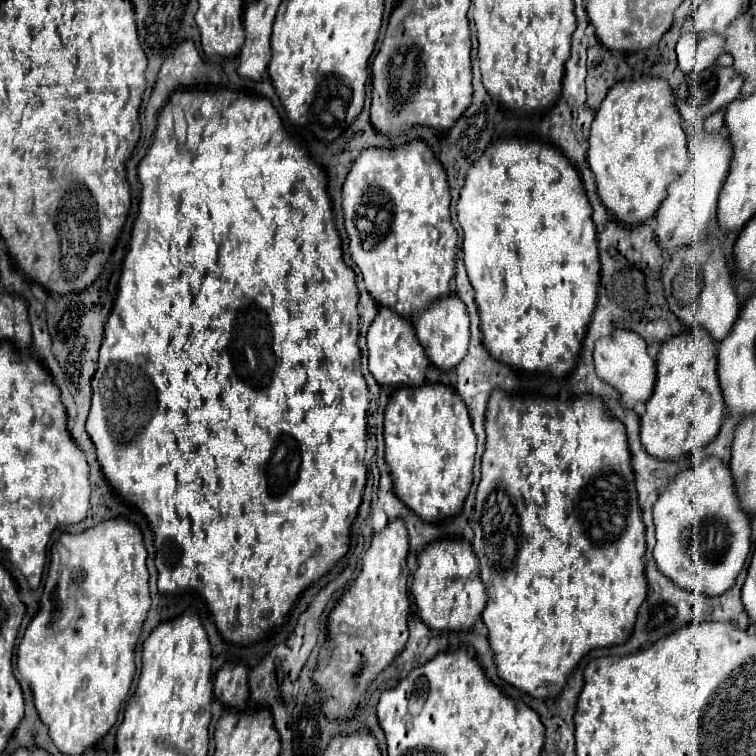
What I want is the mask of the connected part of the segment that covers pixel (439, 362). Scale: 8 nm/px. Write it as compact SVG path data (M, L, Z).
M446 295L440 301L434 301L428 309L424 309L416 321L416 339L424 347L430 363L440 371L454 369L462 359L464 353L468 353L468 341L470 341L470 319L466 305L456 299L454 295Z

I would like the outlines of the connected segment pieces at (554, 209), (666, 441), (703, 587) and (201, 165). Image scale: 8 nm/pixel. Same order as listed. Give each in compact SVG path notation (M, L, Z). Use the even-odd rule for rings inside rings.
M522 139L498 141L468 171L456 209L464 231L464 265L474 287L484 347L496 361L518 371L566 377L576 367L600 283L596 227L576 169L550 145L522 143Z
M696 327L662 343L656 357L656 385L640 421L644 449L662 461L680 459L708 445L720 431L724 419L724 397L716 375L716 345L712 337Z
M718 457L702 459L668 485L654 503L654 525L654 559L674 585L700 595L722 595L734 585L750 553L750 519L740 509L728 465Z
M180 89L176 91L170 101L164 105L158 127L154 133L154 141L146 153L146 157L138 165L138 177L142 183L142 195L140 195L140 211L134 221L132 229L132 239L130 239L130 249L122 265L122 277L118 283L118 297L114 301L112 313L106 321L106 331L104 331L104 341L100 347L100 359L98 359L98 369L92 377L92 409L86 421L86 431L96 447L96 457L98 463L102 465L102 473L106 481L114 487L116 495L124 501L134 503L150 521L150 527L154 531L154 545L156 545L156 569L158 569L158 591L166 595L180 595L184 591L198 591L202 595L208 611L220 635L226 641L232 643L242 643L250 645L254 641L260 641L268 631L276 629L274 625L282 625L288 611L294 607L296 599L302 595L304 589L308 589L312 583L316 583L324 573L328 573L346 553L350 547L350 527L358 515L358 509L364 499L364 489L366 489L366 479L368 479L368 469L364 461L366 453L366 409L368 409L368 387L360 371L360 349L358 349L358 289L354 283L354 271L344 263L342 259L342 247L340 247L340 235L334 227L334 215L330 207L330 199L326 195L326 173L324 169L308 157L306 147L296 141L296 138L288 135L282 126L282 121L278 113L274 111L272 103L266 97L250 97L238 91L228 91L228 89L218 89L218 91L188 91ZM180 105L186 113L188 121L188 139L182 151L176 149L176 137L174 137L174 127L172 127L172 109Z

